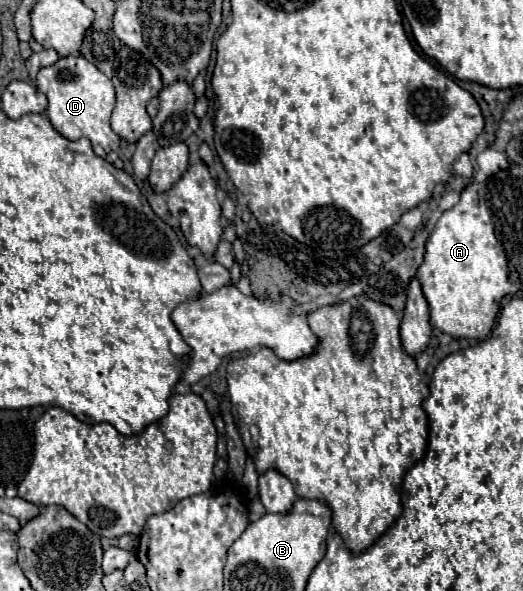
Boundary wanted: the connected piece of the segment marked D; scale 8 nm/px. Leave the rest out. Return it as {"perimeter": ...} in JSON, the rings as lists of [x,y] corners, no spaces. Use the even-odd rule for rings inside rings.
{"perimeter":[[[66,56],[48,68],[40,68],[36,86],[48,96],[48,118],[52,126],[68,140],[90,138],[98,156],[108,156],[120,148],[120,138],[110,128],[110,116],[114,108],[114,86],[92,62],[82,56]]]}

